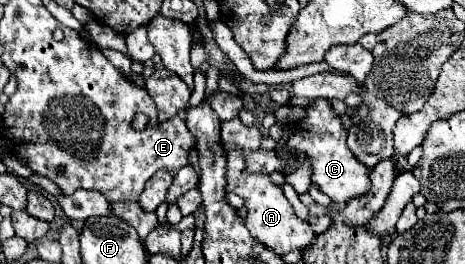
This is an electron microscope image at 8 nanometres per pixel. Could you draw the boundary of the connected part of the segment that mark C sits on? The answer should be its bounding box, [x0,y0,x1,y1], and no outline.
[287,98,371,204]

